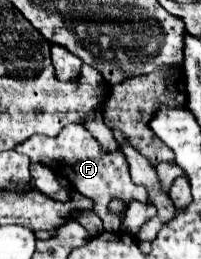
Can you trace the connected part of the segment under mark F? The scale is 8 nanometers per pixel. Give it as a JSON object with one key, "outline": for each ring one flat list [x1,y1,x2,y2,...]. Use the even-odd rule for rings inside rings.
{"outline":[[68,125,66,129,62,129,58,133,58,137,46,137,46,135,28,137,26,141,22,141,16,147,16,151,26,155,26,157,30,157,30,161,34,161,34,163,42,163,42,165,50,167,54,173,64,175,74,189,78,189,82,195,90,197,94,201,94,211,102,219,106,231,114,233,122,225,122,217,120,215,108,213,108,203,114,197,122,199,126,205,132,199,148,201,146,189,134,185,130,181,130,171,128,171,128,165,126,165,126,159,124,159,122,151,118,149,114,153,104,153,100,149,98,141,90,133,86,133,86,129,82,129,82,125]]}

